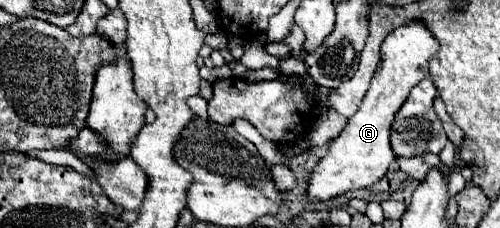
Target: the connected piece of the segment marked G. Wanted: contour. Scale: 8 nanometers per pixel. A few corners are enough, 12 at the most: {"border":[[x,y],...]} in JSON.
{"border":[[423,19],[385,37],[361,107],[313,169],[309,199],[389,171],[393,119],[429,77]]}

